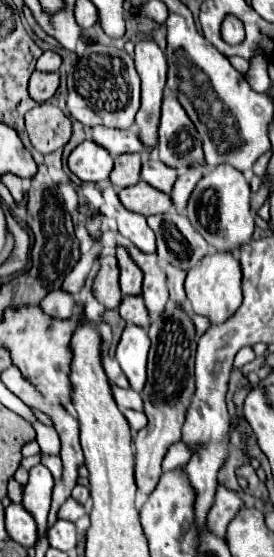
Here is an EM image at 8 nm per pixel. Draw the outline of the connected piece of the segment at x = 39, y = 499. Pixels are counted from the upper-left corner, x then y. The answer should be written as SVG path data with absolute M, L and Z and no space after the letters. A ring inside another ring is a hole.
M36 464L30 468L30 478L24 488L22 504L34 516L40 536L46 530L46 516L48 516L50 502L52 502L52 486L54 486L54 478L46 466ZM42 474L46 474L46 476L42 476Z

